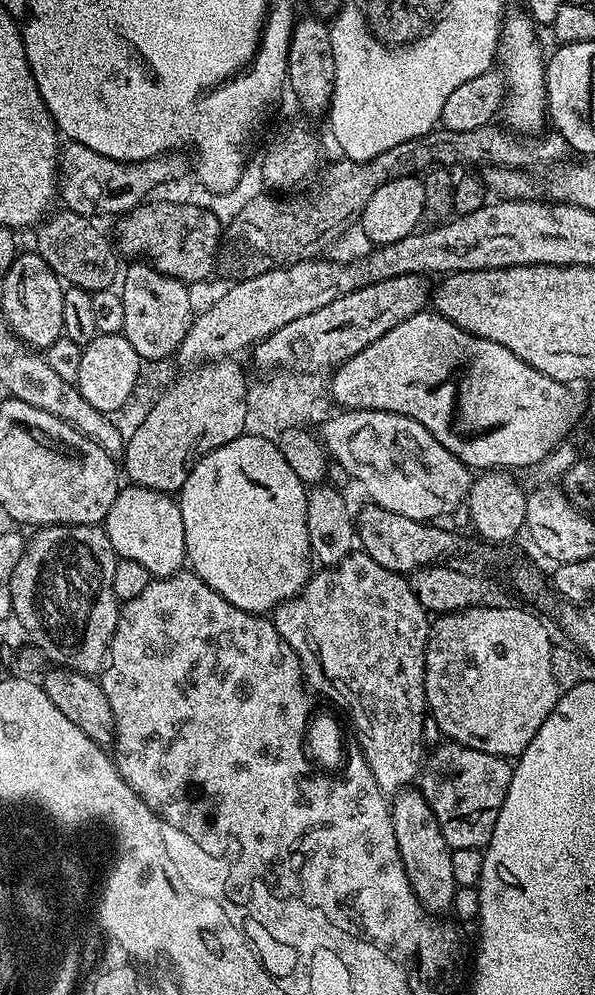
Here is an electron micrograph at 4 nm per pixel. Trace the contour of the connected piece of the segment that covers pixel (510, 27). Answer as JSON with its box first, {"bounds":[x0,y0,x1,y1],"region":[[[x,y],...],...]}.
{"bounds":[496,11,548,134],"region":[[[509,11],[505,15],[504,25],[500,28],[500,44],[496,48],[498,68],[506,85],[502,120],[504,116],[503,123],[517,133],[540,134],[545,131],[548,111],[548,95],[544,81],[546,56],[545,53],[540,53],[540,40],[536,37],[537,25],[533,24],[527,11],[519,11]]]}

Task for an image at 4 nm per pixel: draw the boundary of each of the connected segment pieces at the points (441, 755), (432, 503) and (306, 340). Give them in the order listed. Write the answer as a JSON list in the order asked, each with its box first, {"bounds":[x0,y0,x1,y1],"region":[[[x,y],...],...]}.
[{"bounds":[418,742,513,848],"region":[[[451,742],[441,743],[427,757],[418,776],[418,788],[423,792],[449,848],[487,848],[502,802],[506,802],[512,770],[513,765],[503,756],[470,750]]]},{"bounds":[318,409,474,522],"region":[[[372,409],[340,410],[333,413],[330,420],[326,421],[326,423],[319,425],[318,436],[325,447],[325,451],[331,456],[331,459],[335,463],[337,461],[342,466],[343,470],[346,472],[345,475],[359,480],[365,485],[371,503],[376,503],[386,510],[393,510],[394,513],[402,514],[402,516],[406,518],[414,518],[415,520],[422,520],[425,522],[441,519],[440,516],[450,513],[459,505],[460,507],[463,505],[463,502],[467,499],[469,486],[472,485],[474,479],[471,469],[468,468],[466,464],[462,463],[456,455],[450,454],[450,452],[446,450],[420,422],[415,422],[408,415],[400,415],[397,412],[390,411],[374,411]]]},{"bounds":[251,274,430,374],"region":[[[406,274],[362,286],[330,302],[330,306],[314,310],[314,314],[286,322],[282,330],[270,333],[251,349],[252,360],[266,372],[264,374],[284,369],[289,373],[319,374],[323,368],[335,369],[354,358],[354,354],[366,350],[370,342],[378,342],[378,338],[394,330],[394,326],[406,322],[406,318],[425,311],[430,300],[430,284],[426,281],[424,276]]]}]

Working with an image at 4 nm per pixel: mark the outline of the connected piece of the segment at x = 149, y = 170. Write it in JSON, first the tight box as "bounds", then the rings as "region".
{"bounds":[58,140,189,218],"region":[[[68,140],[60,149],[58,161],[58,196],[63,207],[78,215],[89,218],[96,216],[123,217],[145,203],[150,192],[174,179],[189,175],[187,165],[181,158],[163,160],[140,160],[137,164],[127,164],[124,160],[106,158],[90,146]]]}

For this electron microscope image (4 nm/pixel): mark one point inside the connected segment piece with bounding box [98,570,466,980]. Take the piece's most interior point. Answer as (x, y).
(209, 707)

